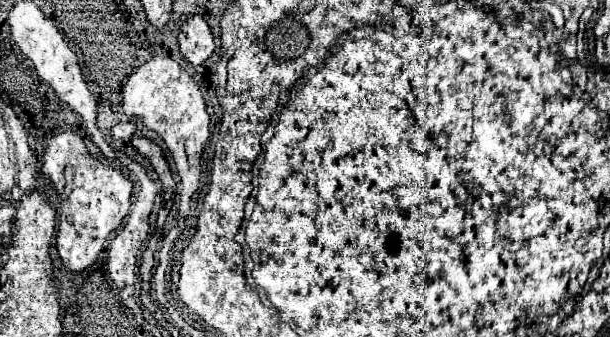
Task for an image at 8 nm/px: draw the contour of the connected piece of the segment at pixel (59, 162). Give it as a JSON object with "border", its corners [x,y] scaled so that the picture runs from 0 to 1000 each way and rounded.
{"border":[[[120,386],[90,398],[77,409],[70,445],[70,516],[87,540],[97,576],[97,700],[93,700],[93,748],[103,783],[123,807],[139,801],[154,783],[161,754],[170,739],[179,694],[198,671],[208,641],[218,540],[195,499],[182,499],[175,481],[169,487],[159,463],[146,451],[139,433],[139,409]]]}

